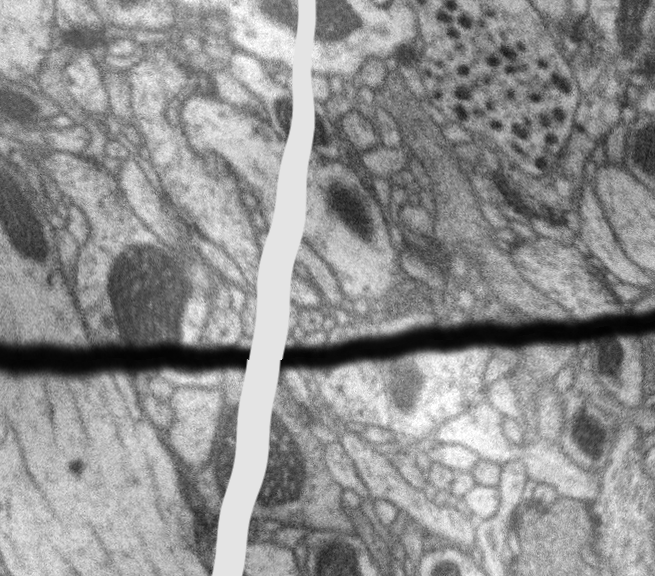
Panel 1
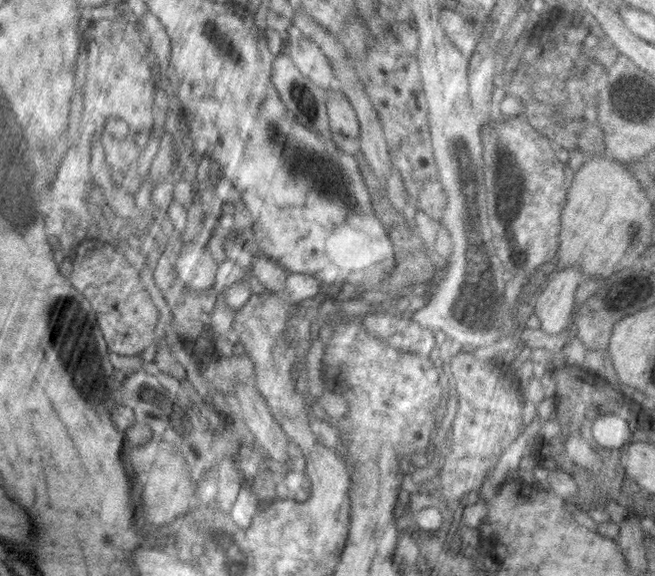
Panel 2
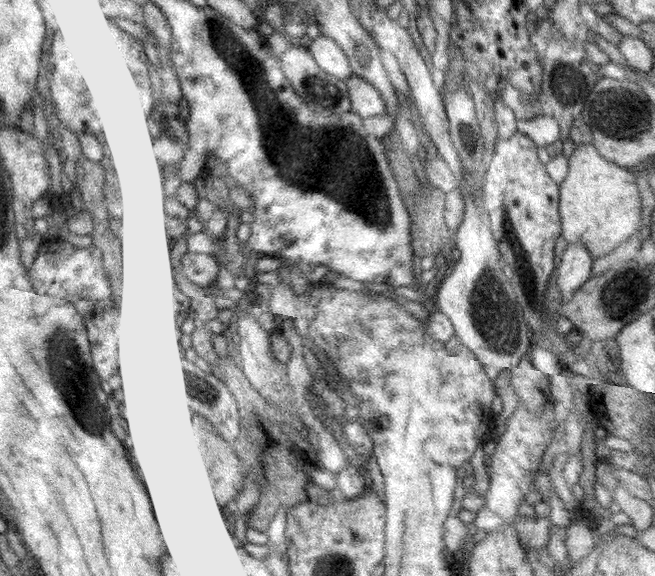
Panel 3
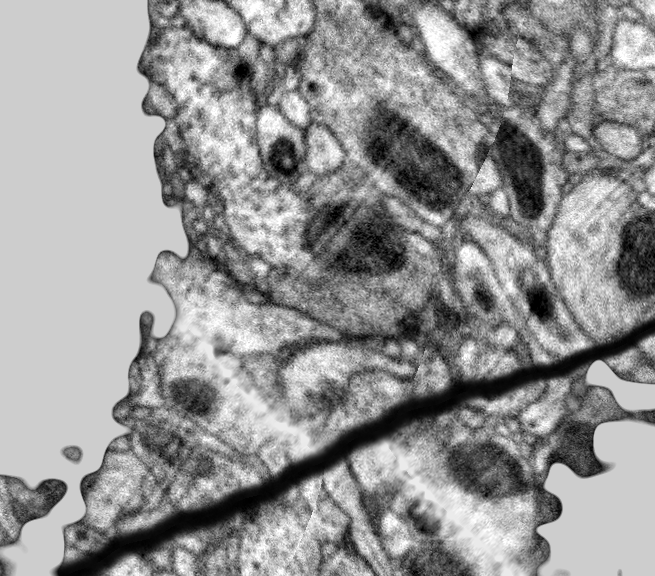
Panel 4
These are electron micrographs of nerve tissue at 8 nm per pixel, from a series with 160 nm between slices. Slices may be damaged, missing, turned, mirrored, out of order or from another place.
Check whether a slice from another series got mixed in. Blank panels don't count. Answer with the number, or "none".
none

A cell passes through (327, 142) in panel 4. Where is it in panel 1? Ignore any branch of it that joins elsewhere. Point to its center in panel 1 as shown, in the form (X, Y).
(356, 131)

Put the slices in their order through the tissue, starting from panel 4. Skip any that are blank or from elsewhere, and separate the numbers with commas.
4, 2, 3, 1

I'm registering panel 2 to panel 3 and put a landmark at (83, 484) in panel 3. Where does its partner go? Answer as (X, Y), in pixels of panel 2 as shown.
(79, 487)

